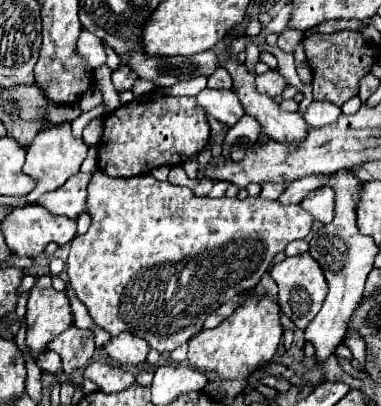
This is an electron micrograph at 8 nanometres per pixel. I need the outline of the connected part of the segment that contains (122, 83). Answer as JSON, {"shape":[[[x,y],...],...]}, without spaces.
{"shape":[[[121,60],[121,64],[119,64],[119,68],[117,70],[113,70],[113,74],[111,74],[111,78],[113,78],[113,84],[115,84],[115,88],[117,90],[131,90],[129,86],[133,84],[133,80],[129,82],[129,78],[133,76],[133,80],[137,78],[135,76],[135,72],[127,66],[127,60]]]}

